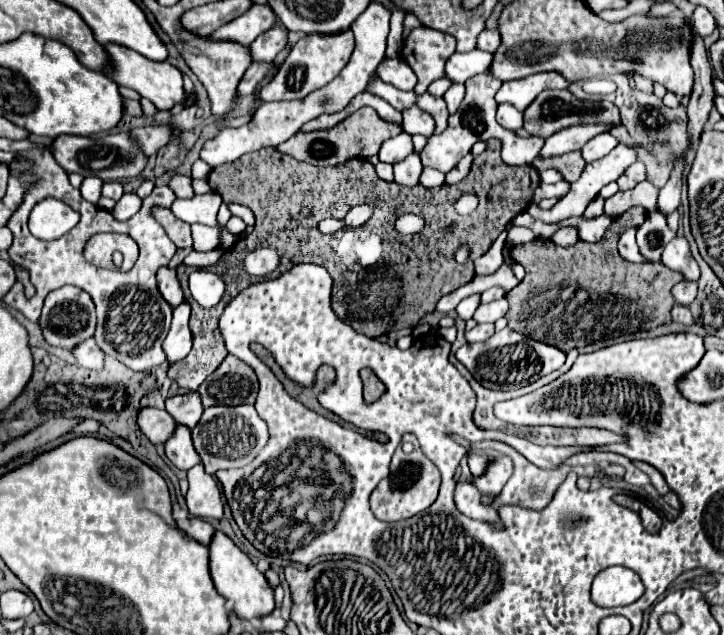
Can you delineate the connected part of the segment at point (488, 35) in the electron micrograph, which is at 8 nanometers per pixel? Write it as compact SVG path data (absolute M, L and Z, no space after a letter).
M484 30L478 36L476 48L478 50L486 50L486 52L494 52L500 46L500 34L496 30Z

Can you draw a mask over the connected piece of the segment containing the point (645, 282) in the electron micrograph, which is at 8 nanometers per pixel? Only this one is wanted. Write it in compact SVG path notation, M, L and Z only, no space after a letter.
M636 206L620 214L612 228L596 244L576 242L564 250L552 240L534 238L532 242L514 246L514 258L526 268L526 276L522 284L506 296L510 302L510 310L506 314L508 328L568 352L610 336L634 334L670 324L670 310L674 306L670 290L682 280L682 276L668 270L662 262L628 262L616 248L620 234L630 226L640 226L644 220L646 210Z

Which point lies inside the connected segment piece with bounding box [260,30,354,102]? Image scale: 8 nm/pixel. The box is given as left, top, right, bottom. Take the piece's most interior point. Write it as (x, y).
(314, 61)

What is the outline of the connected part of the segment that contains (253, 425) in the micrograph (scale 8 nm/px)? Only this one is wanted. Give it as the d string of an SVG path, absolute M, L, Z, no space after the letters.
M212 406L204 408L204 414L196 428L192 430L194 448L202 458L202 464L208 474L216 474L222 468L240 468L254 460L254 456L266 446L268 430L266 422L258 416L254 406Z

